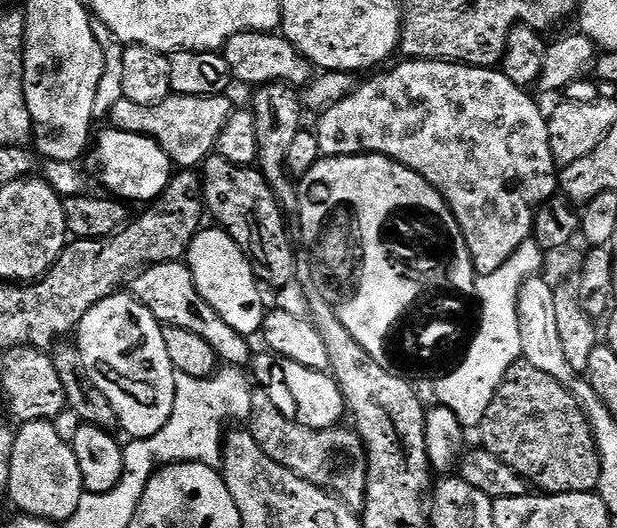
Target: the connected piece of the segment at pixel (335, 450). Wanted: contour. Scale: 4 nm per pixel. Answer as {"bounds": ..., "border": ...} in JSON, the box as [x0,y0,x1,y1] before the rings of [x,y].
{"bounds":[246,387,368,510],"border":[[[264,387],[253,388],[250,415],[246,418],[246,425],[254,435],[258,447],[262,447],[262,451],[266,451],[266,455],[270,455],[274,463],[282,463],[282,467],[294,471],[294,475],[314,483],[333,497],[339,497],[349,509],[363,510],[368,456],[355,428],[343,429],[343,424],[337,423],[329,429],[311,429],[289,414],[288,417],[272,402],[271,395]]]}

